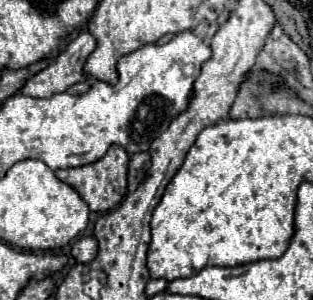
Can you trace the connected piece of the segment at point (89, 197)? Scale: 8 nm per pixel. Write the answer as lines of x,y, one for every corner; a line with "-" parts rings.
110,146
106,156
100,158
98,162
78,166
78,168
56,170
54,174
60,182
66,182
68,186
72,186
92,212
108,212
108,210
114,210
126,196
126,172
128,172
126,150
122,150
122,146

